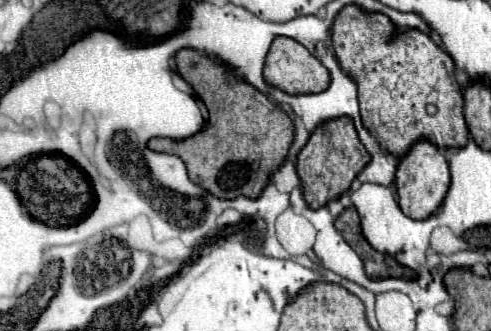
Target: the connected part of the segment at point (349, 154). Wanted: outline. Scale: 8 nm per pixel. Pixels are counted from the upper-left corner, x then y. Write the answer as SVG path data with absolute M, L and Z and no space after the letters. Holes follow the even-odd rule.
M347 116L333 118L315 128L309 142L297 156L297 172L303 182L303 196L311 208L321 208L327 202L347 192L357 174L369 164L371 156L357 138L353 120ZM307 180L307 182L305 182Z

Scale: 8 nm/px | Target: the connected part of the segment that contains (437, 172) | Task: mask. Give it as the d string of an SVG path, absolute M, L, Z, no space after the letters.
M419 140L411 146L411 150L407 152L407 156L403 156L399 160L397 166L397 174L395 174L395 186L397 186L397 194L399 194L399 206L403 210L403 214L407 214L413 220L425 220L429 218L443 202L447 190L449 190L449 164L445 160L445 156L439 152L439 148L435 148L435 144L431 144L429 140Z

